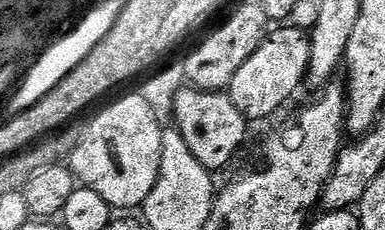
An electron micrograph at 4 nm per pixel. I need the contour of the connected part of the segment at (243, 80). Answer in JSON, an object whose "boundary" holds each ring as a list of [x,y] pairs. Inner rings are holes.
{"boundary":[[[289,24],[284,25],[284,30],[272,29],[263,42],[237,68],[237,76],[233,76],[229,93],[237,112],[241,112],[252,123],[275,114],[295,93],[299,85],[304,85],[309,68],[309,56],[311,55],[311,39],[308,31],[298,30]]]}

